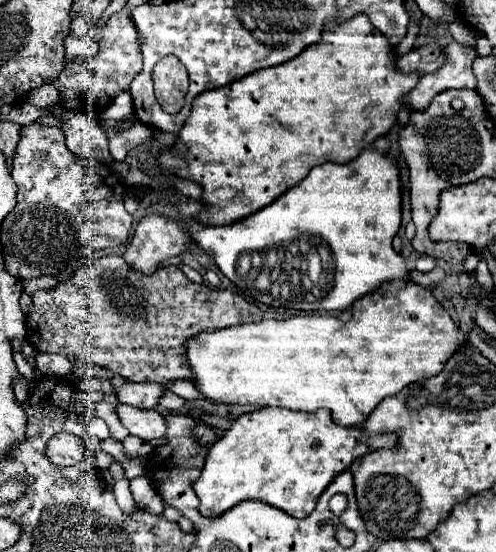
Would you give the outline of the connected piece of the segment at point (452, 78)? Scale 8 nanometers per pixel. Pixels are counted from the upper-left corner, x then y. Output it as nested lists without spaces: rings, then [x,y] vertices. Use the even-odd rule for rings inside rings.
[[[451,42],[445,46],[447,62],[441,66],[441,70],[433,74],[421,76],[419,84],[405,96],[405,104],[411,106],[411,110],[423,110],[431,104],[431,100],[449,88],[475,88],[475,76],[473,76],[473,60],[479,56],[475,48],[465,48],[463,44]]]

